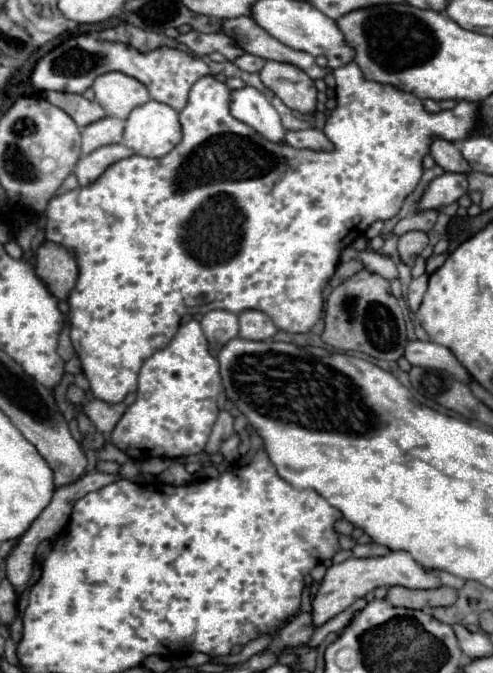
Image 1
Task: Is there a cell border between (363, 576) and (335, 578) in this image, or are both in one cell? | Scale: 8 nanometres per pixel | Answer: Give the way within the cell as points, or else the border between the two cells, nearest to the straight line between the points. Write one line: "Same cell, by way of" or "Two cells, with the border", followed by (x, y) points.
Same cell, by way of (351, 578)

